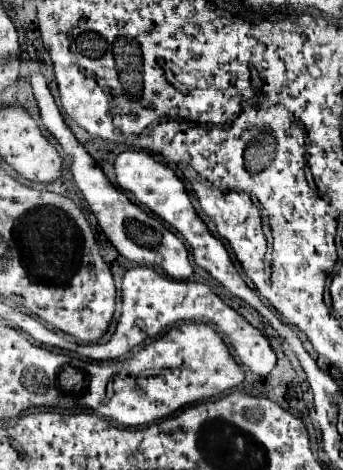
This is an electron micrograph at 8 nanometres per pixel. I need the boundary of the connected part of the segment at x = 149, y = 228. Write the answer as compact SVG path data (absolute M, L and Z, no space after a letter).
M32 74L32 88L34 88L34 98L38 102L38 108L40 108L42 124L58 140L60 148L70 158L70 172L74 176L74 182L76 182L78 190L84 194L86 202L90 204L92 212L96 214L98 224L104 230L104 234L110 240L110 244L124 258L128 258L132 262L146 264L146 266L158 266L168 276L172 276L176 280L188 280L188 278L192 278L194 270L190 266L184 242L176 234L172 234L156 216L150 216L148 212L144 212L140 206L136 206L134 202L130 202L124 192L118 192L108 182L108 178L104 176L104 172L94 164L92 156L82 148L82 144L74 138L72 130L64 124L64 118L62 118L62 114L60 114L60 110L58 110L58 106L54 102L54 96L50 94L46 78L42 74Z

